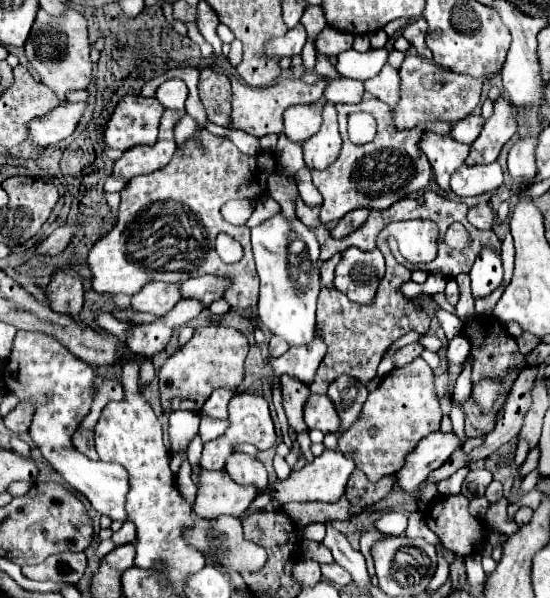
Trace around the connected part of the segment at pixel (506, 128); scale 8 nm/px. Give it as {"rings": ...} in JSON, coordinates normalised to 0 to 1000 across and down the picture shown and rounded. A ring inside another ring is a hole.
{"rings":[[[907,159],[900,169],[896,192],[882,202],[875,226],[856,242],[856,256],[849,263],[849,276],[896,273],[907,263],[911,246],[940,222],[940,202],[929,189],[929,172]]]}

